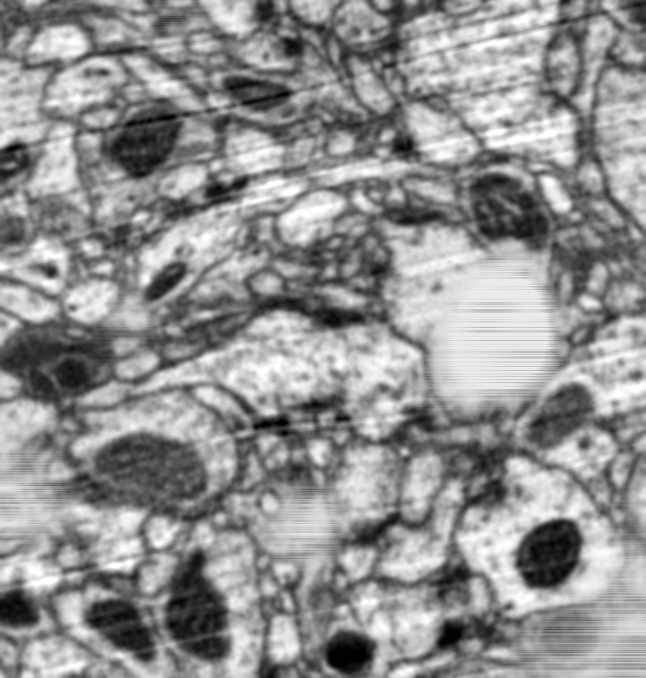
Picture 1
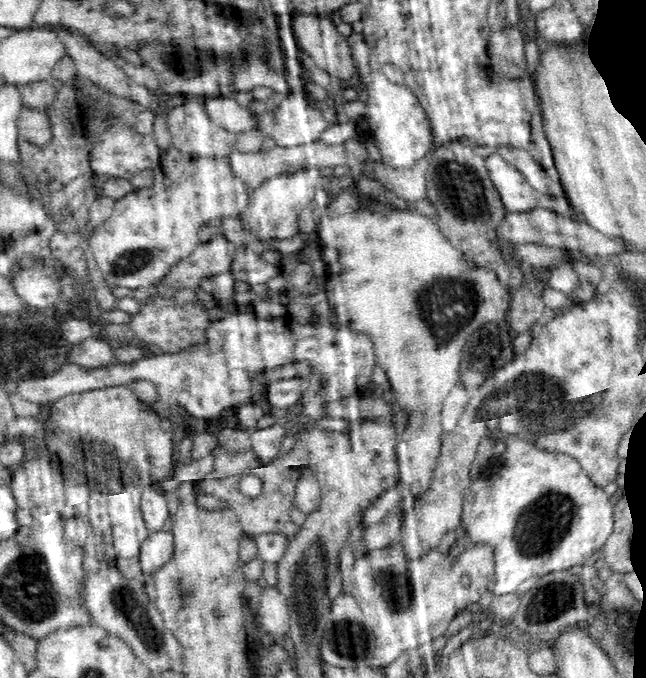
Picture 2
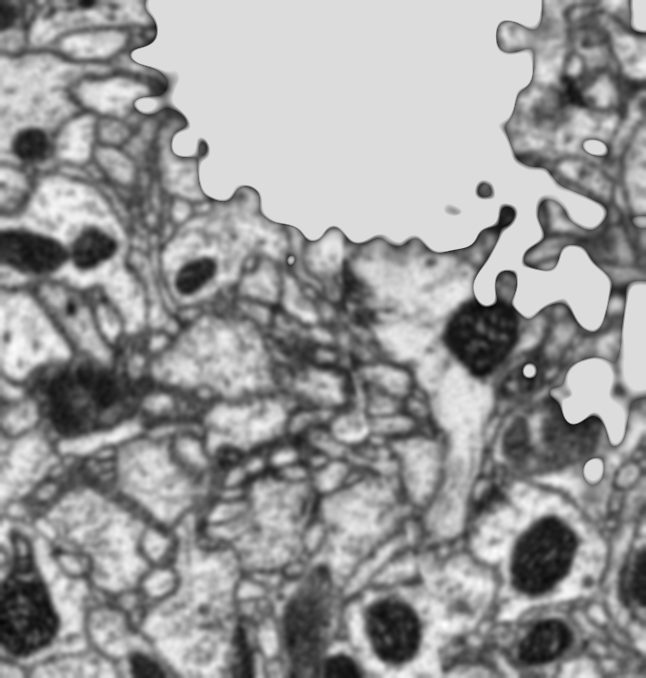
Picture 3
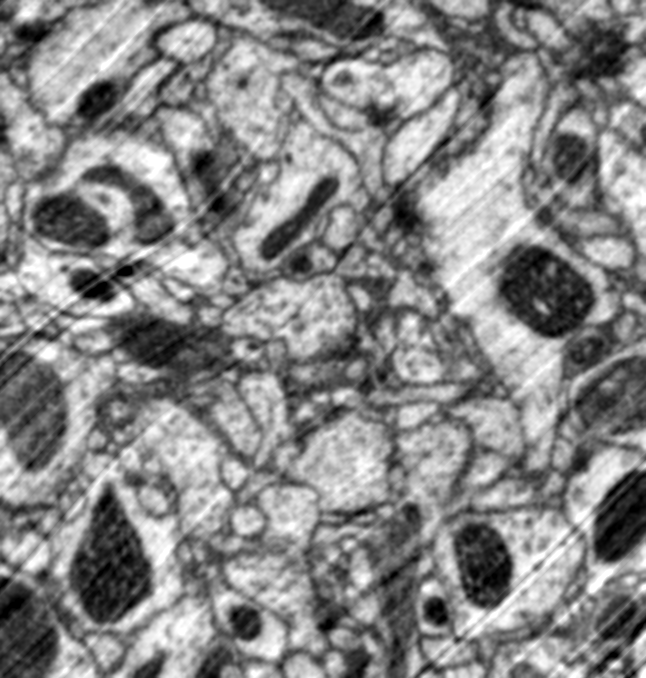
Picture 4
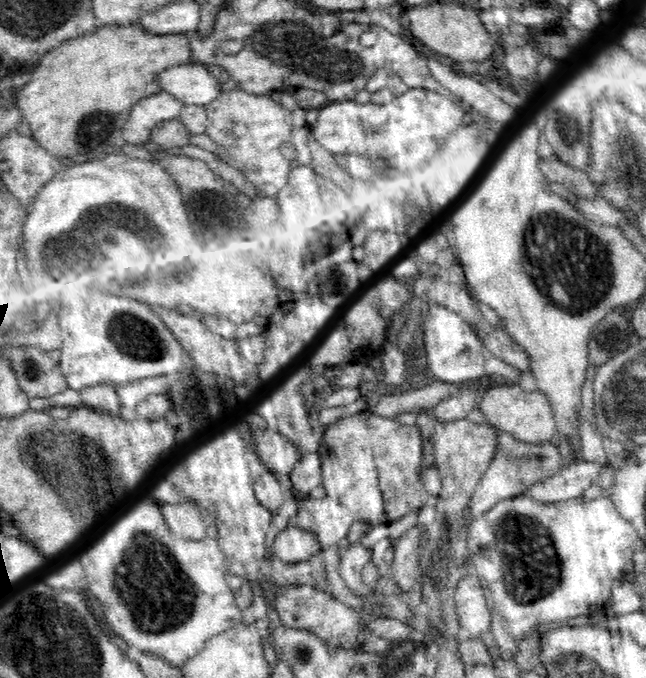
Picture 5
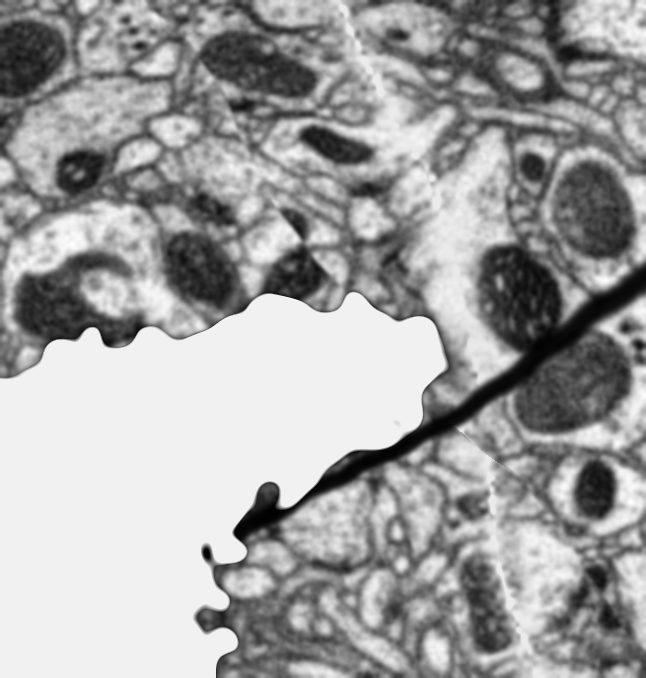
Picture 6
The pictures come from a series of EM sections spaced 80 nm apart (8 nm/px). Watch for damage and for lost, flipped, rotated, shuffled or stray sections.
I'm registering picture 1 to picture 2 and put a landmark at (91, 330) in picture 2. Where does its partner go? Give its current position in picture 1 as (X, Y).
(140, 344)

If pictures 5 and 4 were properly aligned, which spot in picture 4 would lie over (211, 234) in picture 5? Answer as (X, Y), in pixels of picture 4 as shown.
(208, 203)

